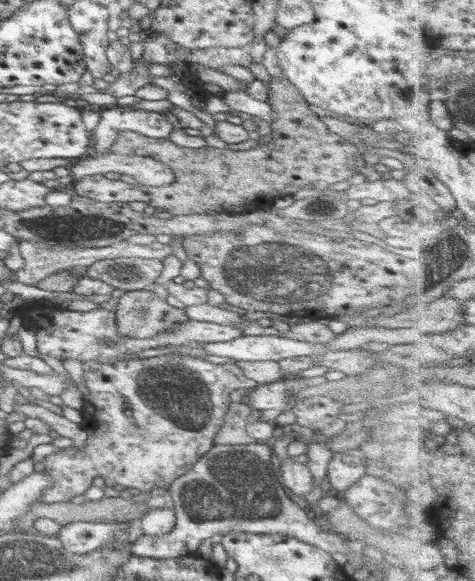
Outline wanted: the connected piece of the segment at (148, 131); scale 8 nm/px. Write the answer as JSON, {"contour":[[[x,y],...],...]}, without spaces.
{"contour":[[[114,105],[102,108],[99,115],[100,119],[93,129],[94,140],[92,140],[91,152],[87,157],[103,154],[120,132],[131,131],[144,137],[168,139],[172,129],[162,112]]]}

